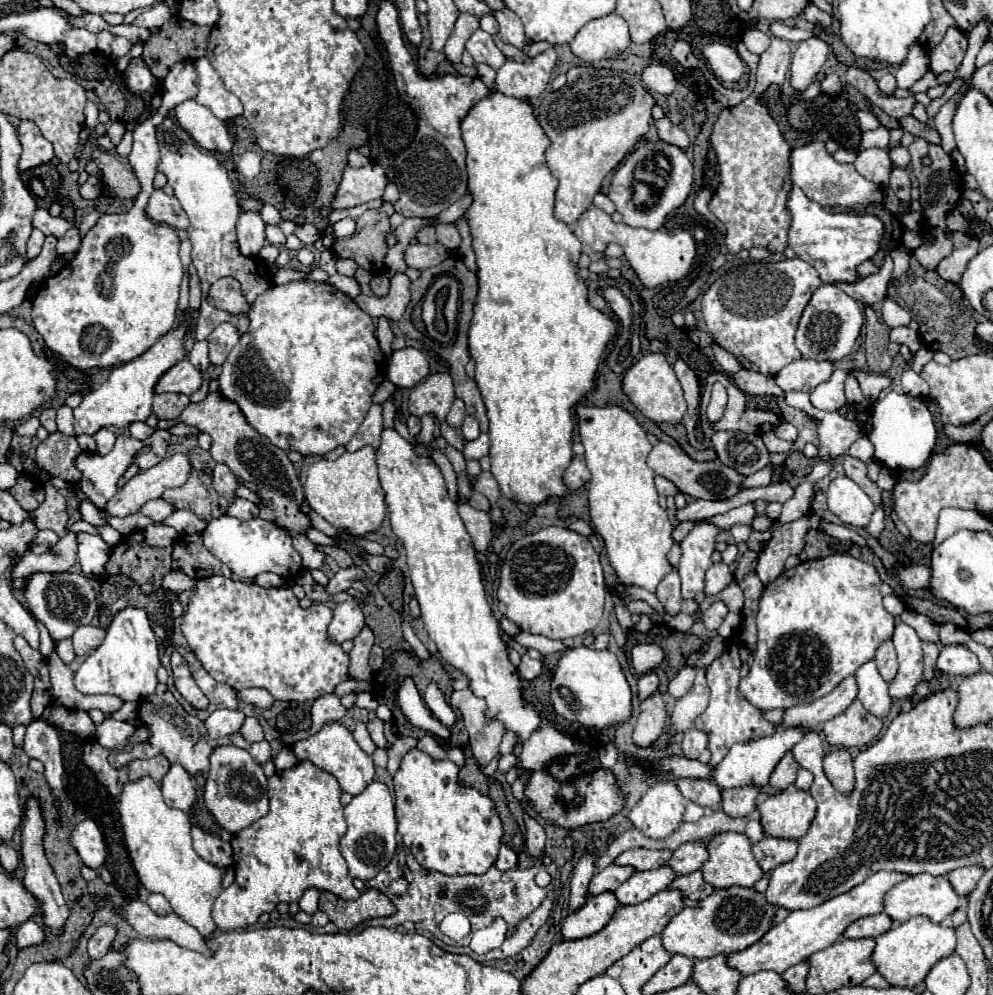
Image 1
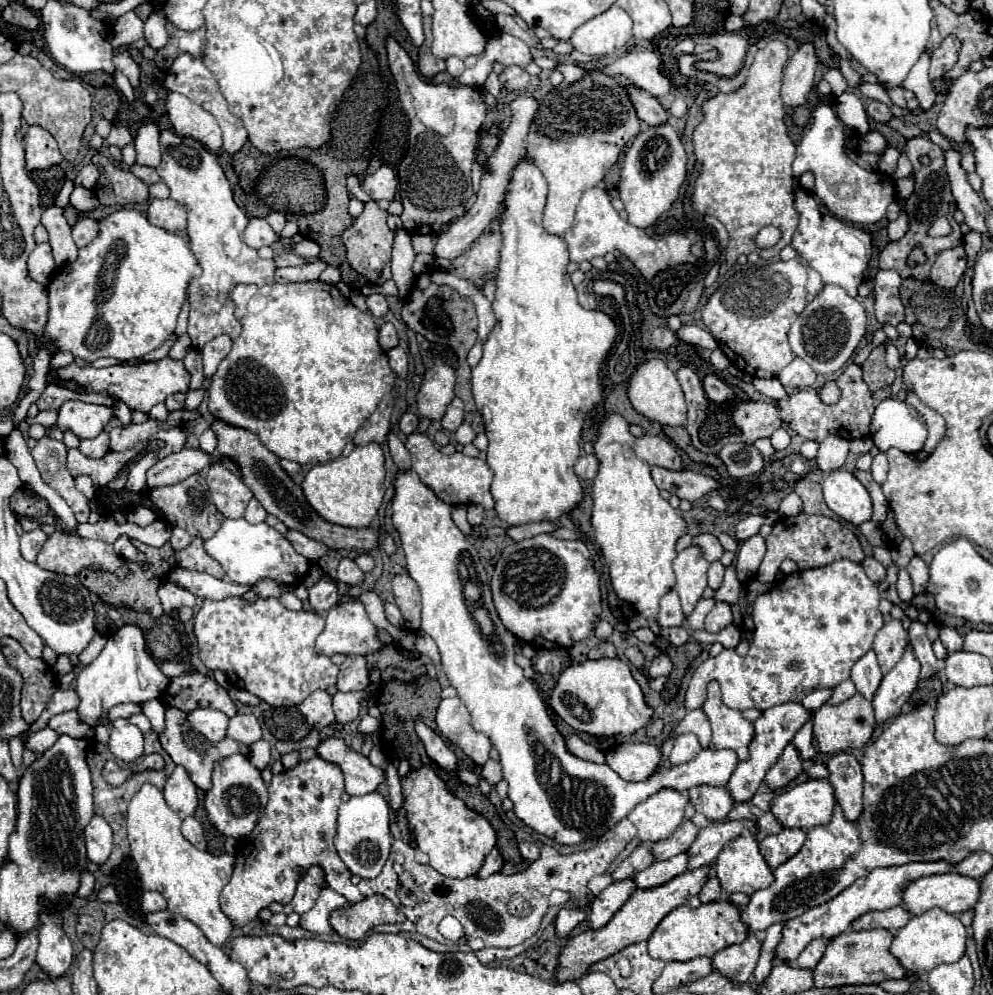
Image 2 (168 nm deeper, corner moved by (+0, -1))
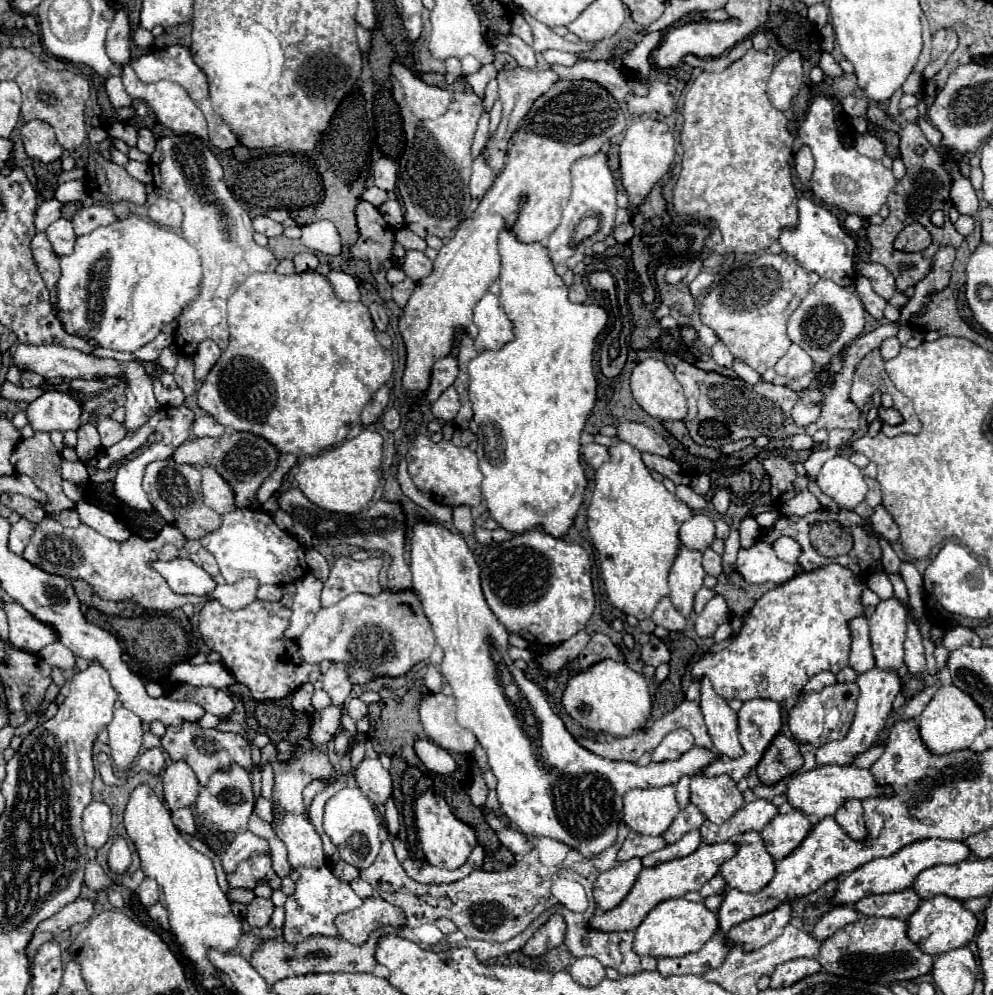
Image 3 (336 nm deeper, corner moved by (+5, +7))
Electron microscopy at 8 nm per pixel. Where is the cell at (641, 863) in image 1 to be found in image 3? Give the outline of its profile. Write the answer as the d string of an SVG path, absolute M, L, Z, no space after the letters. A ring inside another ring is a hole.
M688 804L684 810L678 812L678 816L676 816L674 822L672 822L672 826L666 830L664 840L666 840L668 844L674 844L674 842L678 842L684 834L688 834L688 832L694 830L694 828L700 828L702 824L704 824L704 822L702 822L702 812L700 812L694 804Z

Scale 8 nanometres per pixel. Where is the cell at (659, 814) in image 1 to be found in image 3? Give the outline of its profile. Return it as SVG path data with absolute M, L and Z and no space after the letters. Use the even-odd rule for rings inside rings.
M674 786L628 790L624 794L624 822L638 834L662 836L678 810Z

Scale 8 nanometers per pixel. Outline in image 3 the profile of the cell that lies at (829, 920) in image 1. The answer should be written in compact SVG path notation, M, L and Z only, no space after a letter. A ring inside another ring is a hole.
M928 838L928 840L912 842L904 848L900 848L896 854L892 854L888 858L876 858L868 864L862 864L854 872L850 872L846 878L842 878L838 882L838 890L836 890L836 896L832 898L832 904L856 904L858 900L862 900L864 896L870 896L870 894L886 894L886 892L906 890L914 884L916 876L922 870L932 868L936 864L958 864L958 862L966 860L968 856L970 856L970 848L966 848L966 844L958 842L958 840Z

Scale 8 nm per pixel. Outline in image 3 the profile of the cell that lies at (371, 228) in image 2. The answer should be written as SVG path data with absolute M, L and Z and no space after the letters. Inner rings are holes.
M360 202L356 210L360 238L350 248L354 258L366 258L370 262L372 274L378 284L378 294L382 300L390 300L390 284L386 280L386 272L396 264L392 254L394 248L394 230L386 224L378 208L370 202Z

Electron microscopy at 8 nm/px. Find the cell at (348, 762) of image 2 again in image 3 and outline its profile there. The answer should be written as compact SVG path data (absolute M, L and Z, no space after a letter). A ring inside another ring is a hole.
M362 760L354 780L356 780L356 786L374 804L386 804L386 800L392 796L390 772L378 760Z

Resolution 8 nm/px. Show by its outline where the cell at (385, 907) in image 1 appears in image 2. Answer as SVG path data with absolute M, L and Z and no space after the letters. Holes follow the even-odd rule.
M373 894L349 908L337 908L329 920L339 936L359 940L377 924L405 922L405 914L385 896Z

